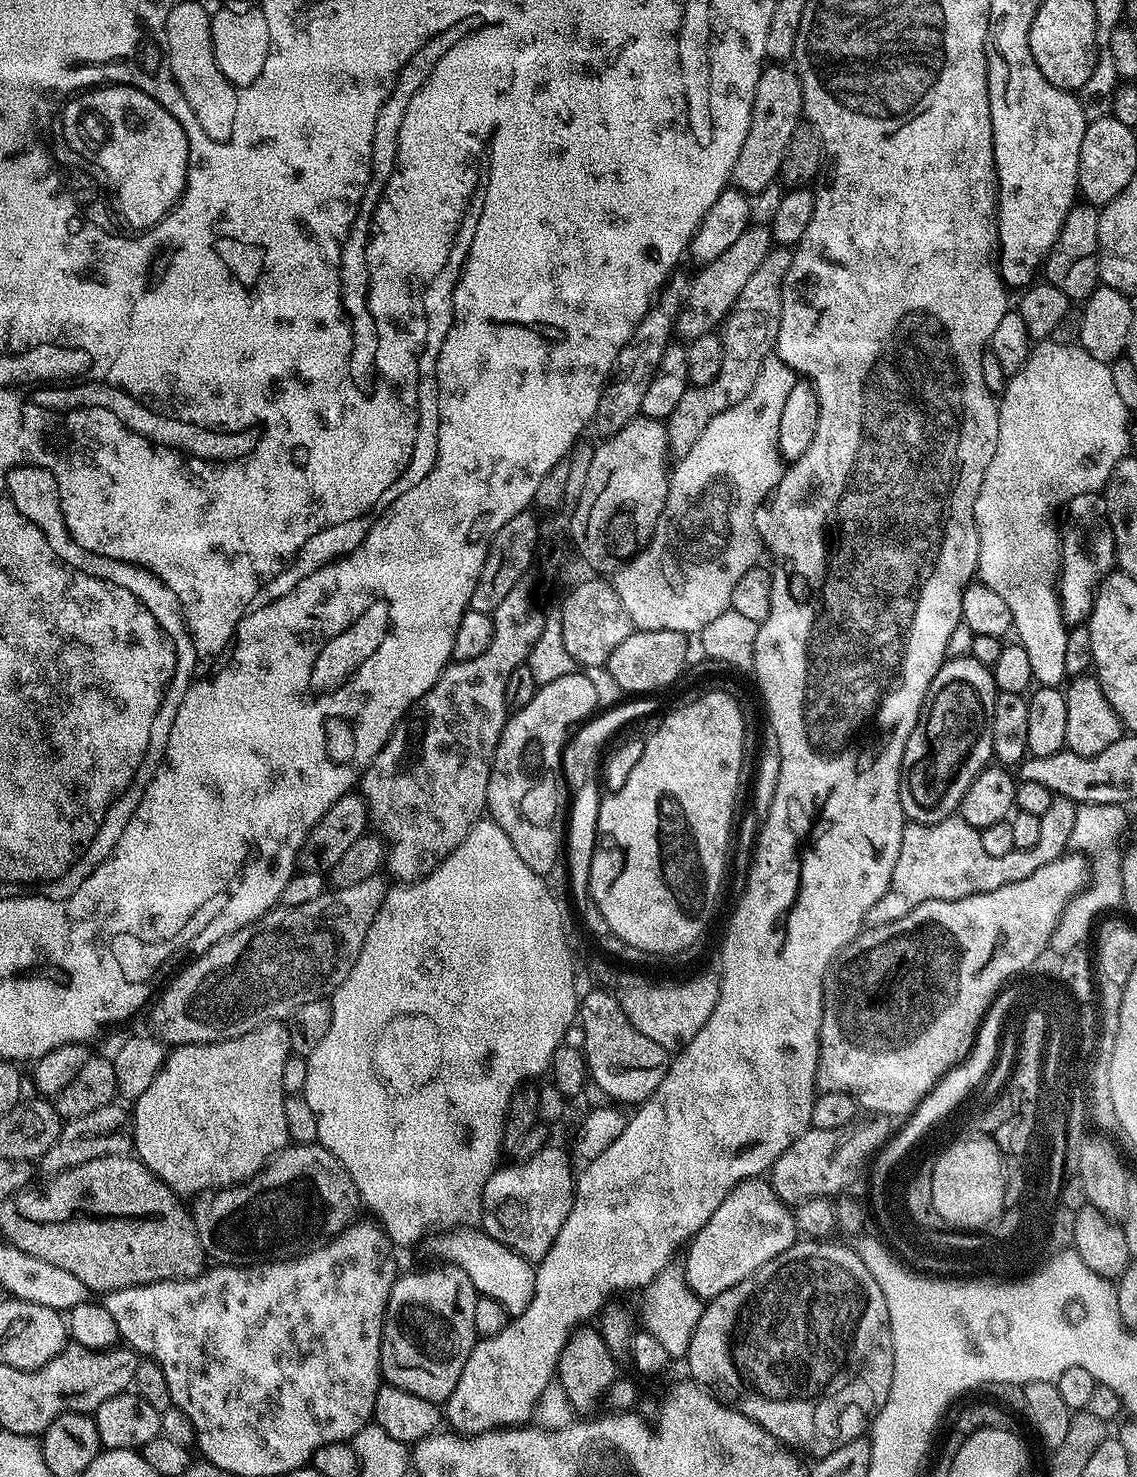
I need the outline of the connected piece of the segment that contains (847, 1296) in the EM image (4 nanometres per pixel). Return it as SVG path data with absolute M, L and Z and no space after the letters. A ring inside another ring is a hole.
M801 1239L782 1254L778 1254L778 1258L766 1262L766 1266L762 1266L757 1272L738 1282L733 1288L727 1288L722 1294L711 1297L704 1305L704 1313L698 1326L692 1331L686 1357L688 1372L692 1375L689 1377L695 1383L707 1388L716 1399L727 1404L729 1408L735 1408L737 1412L741 1412L743 1416L762 1426L781 1444L801 1453L809 1452L812 1458L830 1454L838 1450L838 1446L846 1446L846 1442L859 1440L869 1431L877 1412L880 1412L884 1403L888 1401L890 1382L894 1374L892 1331L886 1310L886 1298L882 1298L882 1290L878 1290L874 1274L866 1270L864 1260L859 1257L855 1247L844 1242L830 1243L832 1242L821 1242L819 1239Z

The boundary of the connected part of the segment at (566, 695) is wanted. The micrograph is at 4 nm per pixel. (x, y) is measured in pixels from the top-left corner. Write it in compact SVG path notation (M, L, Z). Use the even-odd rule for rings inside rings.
M577 670L562 678L554 678L554 682L549 684L539 685L534 698L530 698L526 706L515 709L509 715L504 722L490 770L487 811L491 819L495 820L498 826L502 826L502 830L506 830L506 838L514 842L518 858L522 858L522 862L526 862L526 866L530 866L530 870L534 870L537 876L547 877L548 872L555 870L556 859L559 861L562 856L562 841L566 836L562 817L570 800L570 792L564 782L564 746L568 743L573 729L585 723L597 711L596 684L583 674L588 675Z

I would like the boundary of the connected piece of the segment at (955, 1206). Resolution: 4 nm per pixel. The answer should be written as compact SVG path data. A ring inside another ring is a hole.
M975 1134L969 1140L956 1140L948 1149L941 1151L933 1168L934 1208L943 1223L956 1230L984 1230L997 1219L1002 1206L1002 1158L996 1140L984 1134Z

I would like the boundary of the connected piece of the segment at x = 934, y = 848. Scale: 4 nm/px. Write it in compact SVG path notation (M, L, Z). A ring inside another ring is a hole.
M1053 798L1050 810L1046 810L1048 816L1040 816L1044 824L1044 836L1039 836L1034 846L1019 849L1002 858L986 854L980 829L971 828L959 814L930 825L909 823L902 834L902 850L898 850L898 862L894 862L890 886L886 894L882 894L882 898L870 906L867 927L877 928L898 922L898 918L906 918L910 910L927 900L957 900L1030 878L1038 866L1046 866L1046 862L1054 862L1054 858L1069 851L1070 830L1074 830L1076 809L1077 805L1070 800Z

